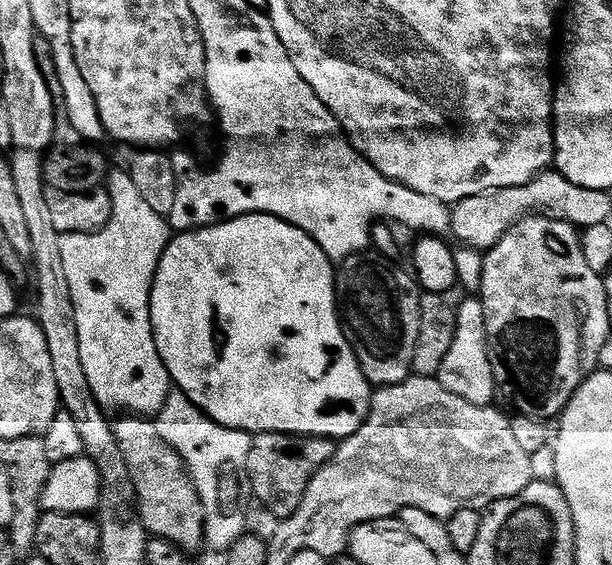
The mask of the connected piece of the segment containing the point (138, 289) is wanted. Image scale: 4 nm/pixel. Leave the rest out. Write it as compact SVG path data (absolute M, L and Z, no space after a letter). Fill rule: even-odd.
M116 168L107 173L106 187L110 194L112 209L110 218L104 227L97 228L94 232L61 232L58 242L58 254L62 254L62 270L66 274L66 286L70 286L70 298L72 299L72 309L74 310L74 326L78 334L78 358L82 358L82 374L86 374L86 382L90 386L92 396L101 409L121 408L119 411L124 414L139 414L145 418L151 417L159 412L164 405L164 399L168 397L170 391L170 381L168 371L162 362L162 358L156 349L154 334L152 333L152 319L150 318L150 294L152 293L152 279L156 273L156 267L160 261L160 256L164 252L164 247L168 245L170 239L170 229L165 217L158 214L146 201L142 199L142 193L134 187L134 181L130 174L123 168Z

